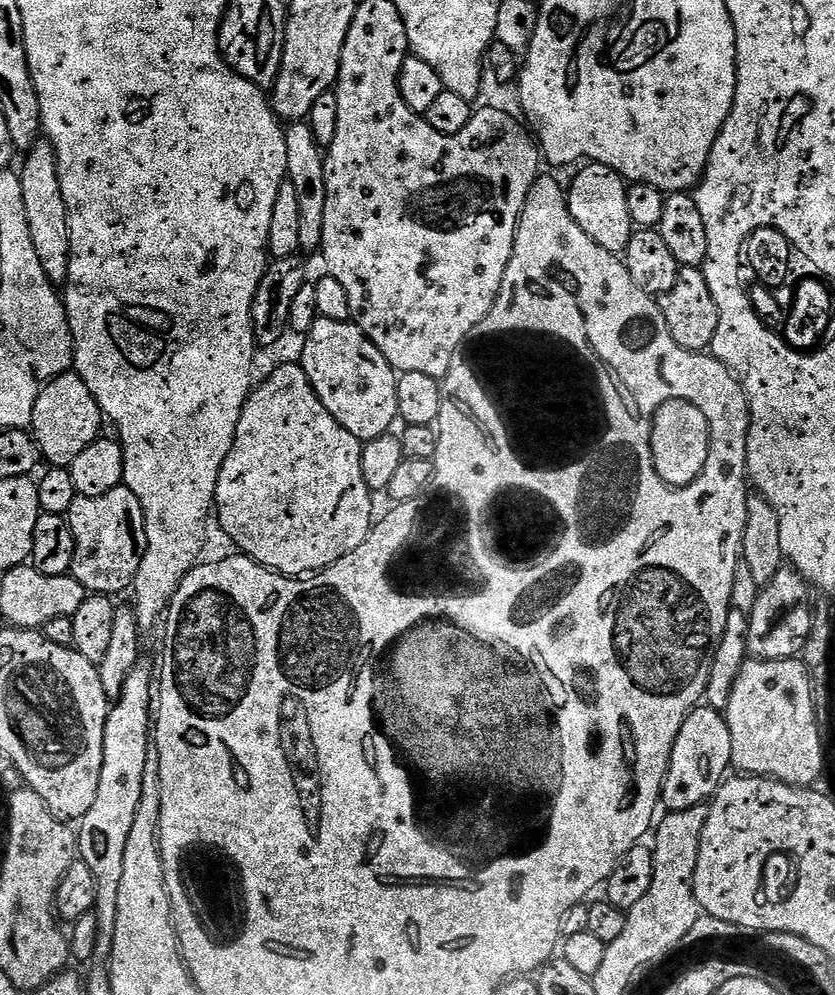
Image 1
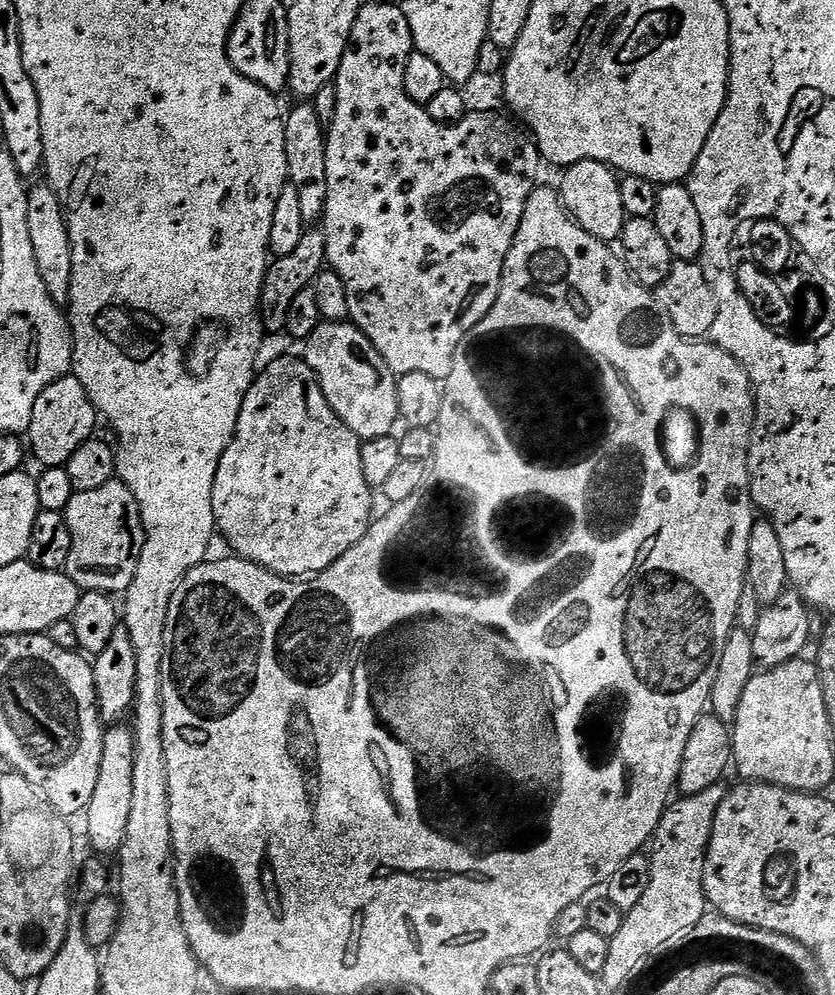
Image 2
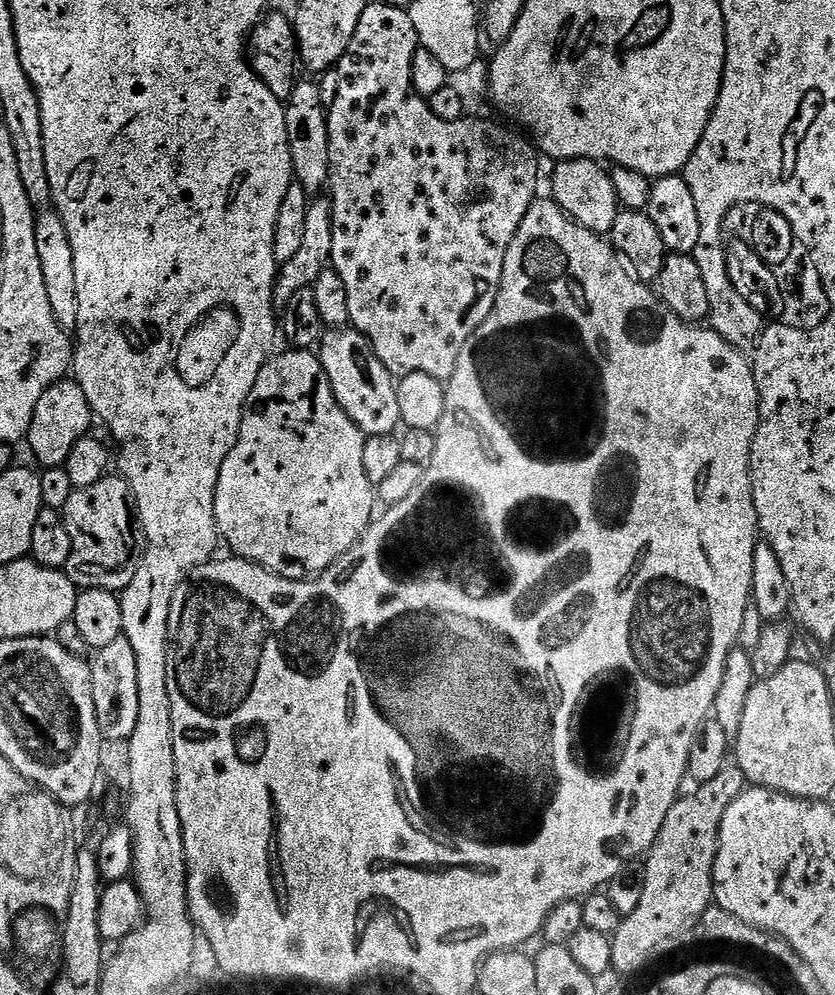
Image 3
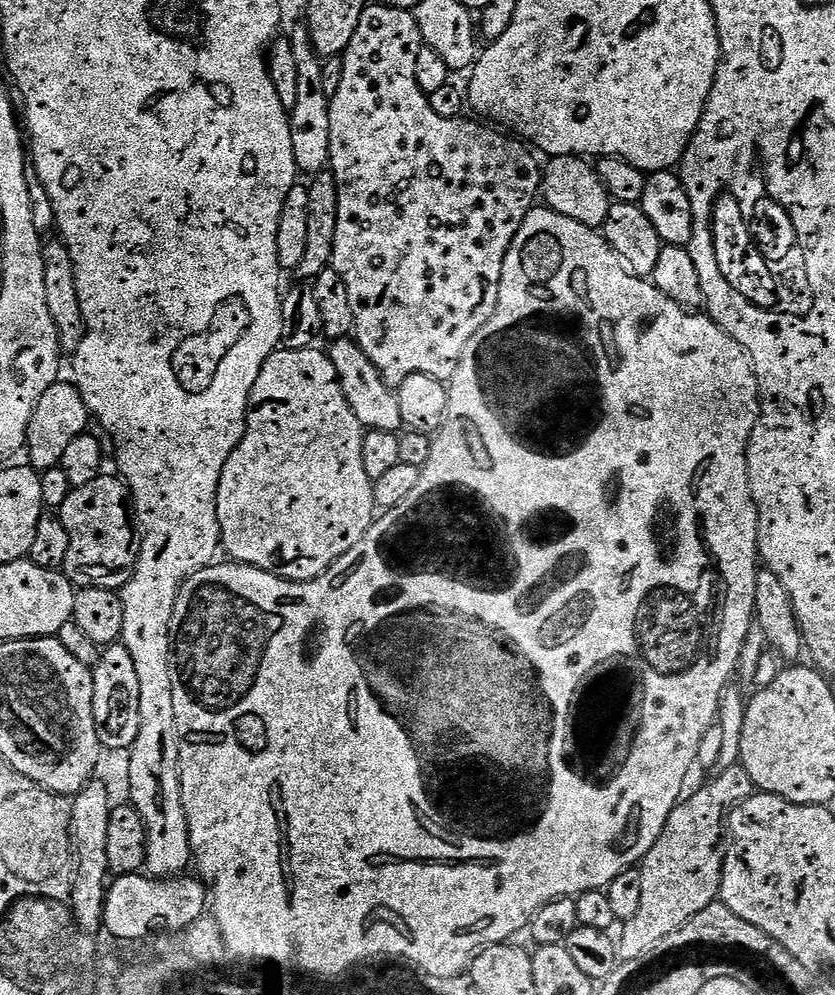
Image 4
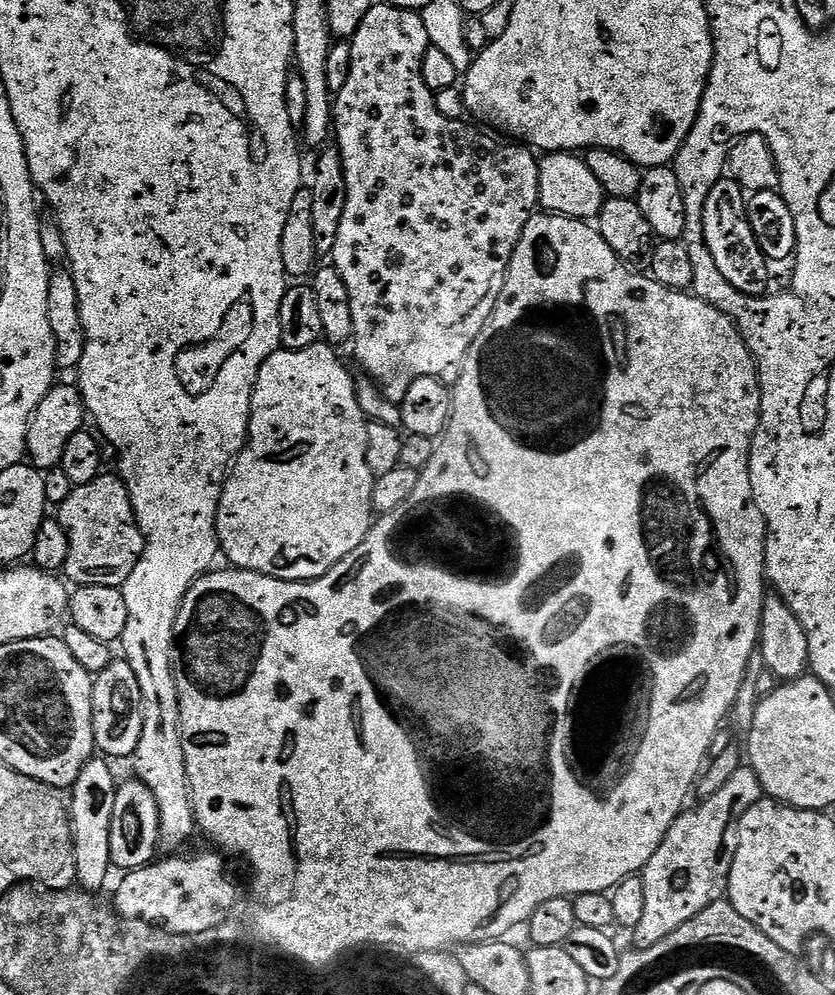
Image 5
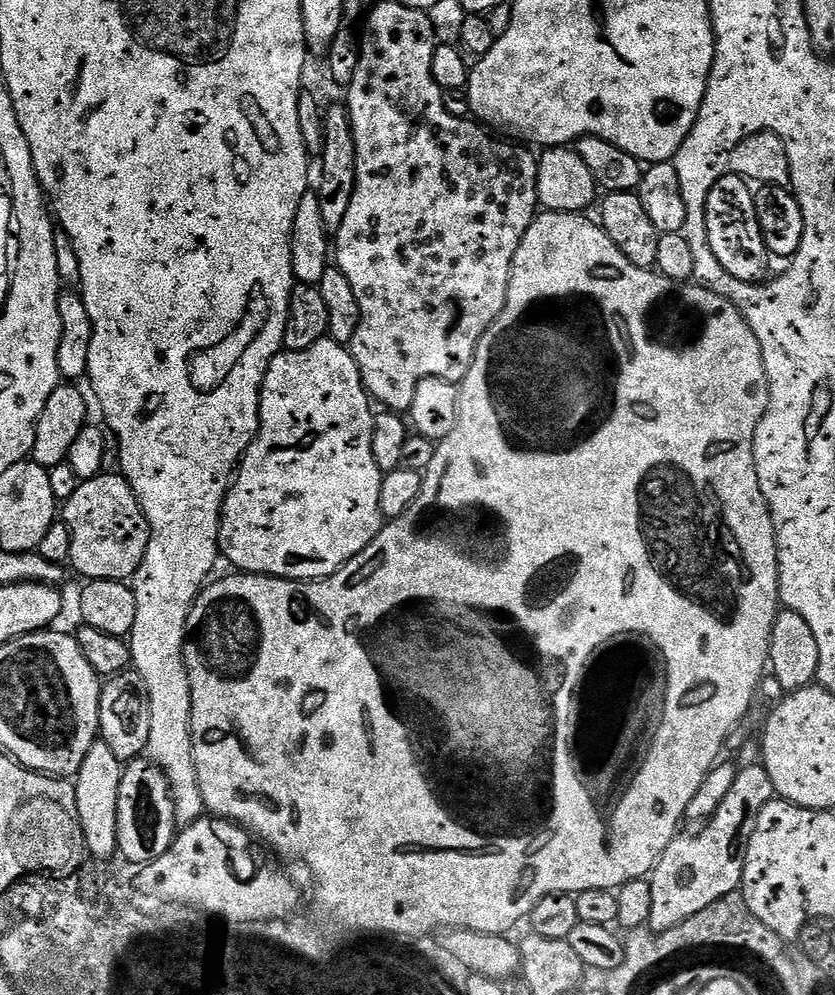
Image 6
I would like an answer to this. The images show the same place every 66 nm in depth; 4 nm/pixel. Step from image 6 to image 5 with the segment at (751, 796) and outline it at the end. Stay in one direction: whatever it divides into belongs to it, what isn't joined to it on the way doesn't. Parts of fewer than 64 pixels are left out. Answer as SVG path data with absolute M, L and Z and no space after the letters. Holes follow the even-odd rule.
M742 766L734 770L718 794L705 797L697 808L689 807L680 813L642 873L646 886L646 910L634 930L637 949L654 946L690 922L690 918L702 914L706 906L725 899L730 864L726 852L724 856L724 839L728 836L728 827L731 824L733 827L737 819L736 803L744 800L743 807L749 808L763 799L764 787L758 782L758 774L754 774L752 768Z

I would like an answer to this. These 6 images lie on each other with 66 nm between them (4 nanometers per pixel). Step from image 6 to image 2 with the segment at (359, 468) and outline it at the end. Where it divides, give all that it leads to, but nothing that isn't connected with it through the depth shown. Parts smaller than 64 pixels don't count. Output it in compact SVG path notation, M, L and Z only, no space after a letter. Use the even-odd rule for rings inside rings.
M280 356L272 360L268 365L259 369L258 375L252 381L250 390L242 402L242 410L238 414L238 426L236 436L230 442L226 454L222 454L222 462L218 466L218 474L214 480L214 518L219 535L228 539L228 544L233 548L237 557L249 560L266 571L276 576L285 578L311 578L317 572L324 572L338 558L346 554L346 550L354 547L368 532L368 525L374 519L372 513L373 489L366 482L366 474L362 474L362 441L357 438L334 414L330 402L326 400L326 394L309 366L307 359L296 356Z

